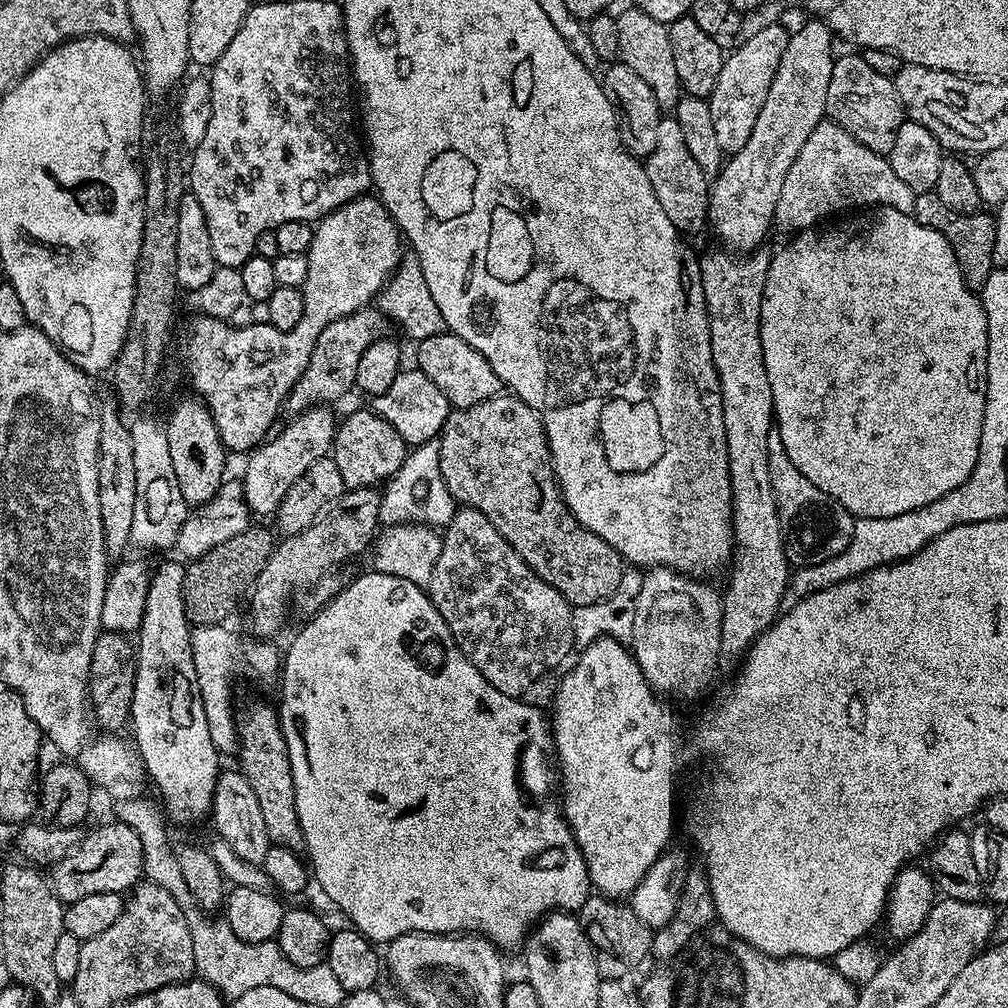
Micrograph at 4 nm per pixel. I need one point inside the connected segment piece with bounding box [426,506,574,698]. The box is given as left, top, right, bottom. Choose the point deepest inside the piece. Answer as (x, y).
(514, 628)

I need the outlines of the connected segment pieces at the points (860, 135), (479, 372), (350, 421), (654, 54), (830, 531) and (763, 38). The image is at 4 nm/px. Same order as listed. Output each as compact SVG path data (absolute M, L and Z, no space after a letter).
M860 54L835 57L830 74L830 87L826 89L826 116L832 122L843 118L844 127L851 132L855 140L881 154L887 154L890 146L894 146L894 134L898 134L900 125L906 119L893 77L870 70L870 66L866 66L864 57Z
M445 331L436 337L419 341L415 348L415 367L438 386L453 409L469 408L478 402L501 395L502 385L490 362L486 362L486 358L482 358L482 354L478 354L478 350L474 350L474 346L470 346L462 338Z
M373 410L352 412L339 421L330 455L342 474L345 489L374 488L392 479L410 451L398 430Z
M629 6L621 15L615 17L618 28L619 63L630 66L650 90L654 90L654 98L661 110L675 109L680 101L682 89L678 70L674 67L674 49L670 46L668 25L650 18L640 8Z
M775 430L768 439L768 465L770 466L770 486L774 490L774 498L778 506L778 518L784 516L780 525L782 530L788 528L788 536L784 539L784 550L788 554L789 561L794 562L796 568L804 568L807 564L820 564L824 560L829 560L831 556L836 556L842 550L846 550L846 546L850 546L850 538L856 525L852 513L847 512L838 501L830 499L826 494L820 496L822 490L818 490L814 482L804 484L804 479L800 480L798 466L790 462L780 441L780 433Z
M780 22L770 25L753 37L745 39L741 48L727 53L722 70L718 74L718 82L708 100L710 118L714 118L714 135L718 138L718 146L722 146L725 153L739 152L746 146L750 130L754 130L758 110L762 110L762 102L766 102L770 82L788 45L790 32L783 26Z

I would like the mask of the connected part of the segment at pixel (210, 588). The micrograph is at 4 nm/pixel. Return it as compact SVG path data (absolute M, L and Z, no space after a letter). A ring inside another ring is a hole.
M250 526L242 534L214 546L205 556L191 561L184 570L184 609L189 625L224 624L236 608L240 595L249 591L257 574L266 566L278 540L273 529Z

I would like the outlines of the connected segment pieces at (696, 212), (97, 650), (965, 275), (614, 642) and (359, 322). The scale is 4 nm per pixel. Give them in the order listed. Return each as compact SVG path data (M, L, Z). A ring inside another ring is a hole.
M675 118L661 119L658 126L658 142L654 142L654 150L643 161L646 178L650 178L650 186L654 186L654 195L666 210L666 218L674 222L681 234L705 231L708 223L709 177L686 146L686 138L682 138L682 126L678 126Z
M101 631L94 646L91 670L92 678L88 682L90 712L97 729L108 734L116 734L120 727L129 723L134 698L134 678L136 677L136 648L123 632Z
M935 190L917 192L914 210L910 213L922 226L930 226L930 230L938 230L946 242L950 242L950 250L954 250L954 258L958 258L958 266L962 270L962 278L966 286L973 290L983 288L986 278L994 271L992 255L994 254L994 238L996 237L995 215L981 210L974 214L958 214L958 210L950 210L942 198L938 198Z
M601 636L583 645L576 665L564 676L552 700L550 727L555 755L560 755L558 784L564 787L562 811L576 846L584 856L591 887L605 898L631 897L646 870L669 847L672 836L672 787L684 752L680 724L646 681L638 662L619 639Z
M372 306L360 308L346 318L338 318L338 322L330 322L330 326L318 334L318 342L314 342L314 350L310 354L310 362L306 362L306 370L302 370L302 378L298 378L290 390L287 411L299 414L308 408L328 406L331 400L340 400L348 391L353 391L356 388L358 361L374 341L389 335L388 328L388 317Z

